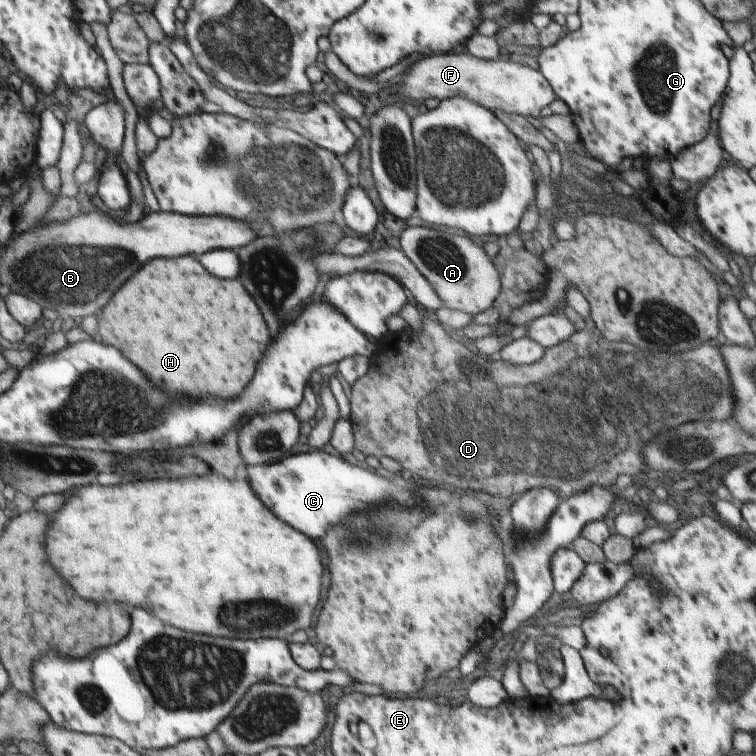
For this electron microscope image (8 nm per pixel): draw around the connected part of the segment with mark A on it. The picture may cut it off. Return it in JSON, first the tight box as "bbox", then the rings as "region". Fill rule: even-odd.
{"bbox":[400,225,500,316],"region":[[[423,225],[418,228],[406,228],[400,236],[400,244],[404,254],[407,254],[424,278],[435,287],[439,297],[443,299],[444,307],[476,316],[480,310],[486,310],[500,294],[498,268],[492,266],[486,250],[476,246],[470,236],[458,234],[456,230],[445,230],[444,227],[428,228]]]}

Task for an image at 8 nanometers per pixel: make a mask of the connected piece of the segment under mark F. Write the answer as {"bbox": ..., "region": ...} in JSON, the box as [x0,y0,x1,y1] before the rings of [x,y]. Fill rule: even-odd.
{"bbox":[398,52,558,118],"region":[[[468,52],[422,56],[402,78],[400,84],[402,88],[398,94],[409,98],[409,102],[424,103],[428,98],[441,101],[461,96],[491,111],[502,110],[508,114],[537,118],[540,117],[540,110],[558,97],[539,68],[522,66],[508,60],[484,60]]]}

